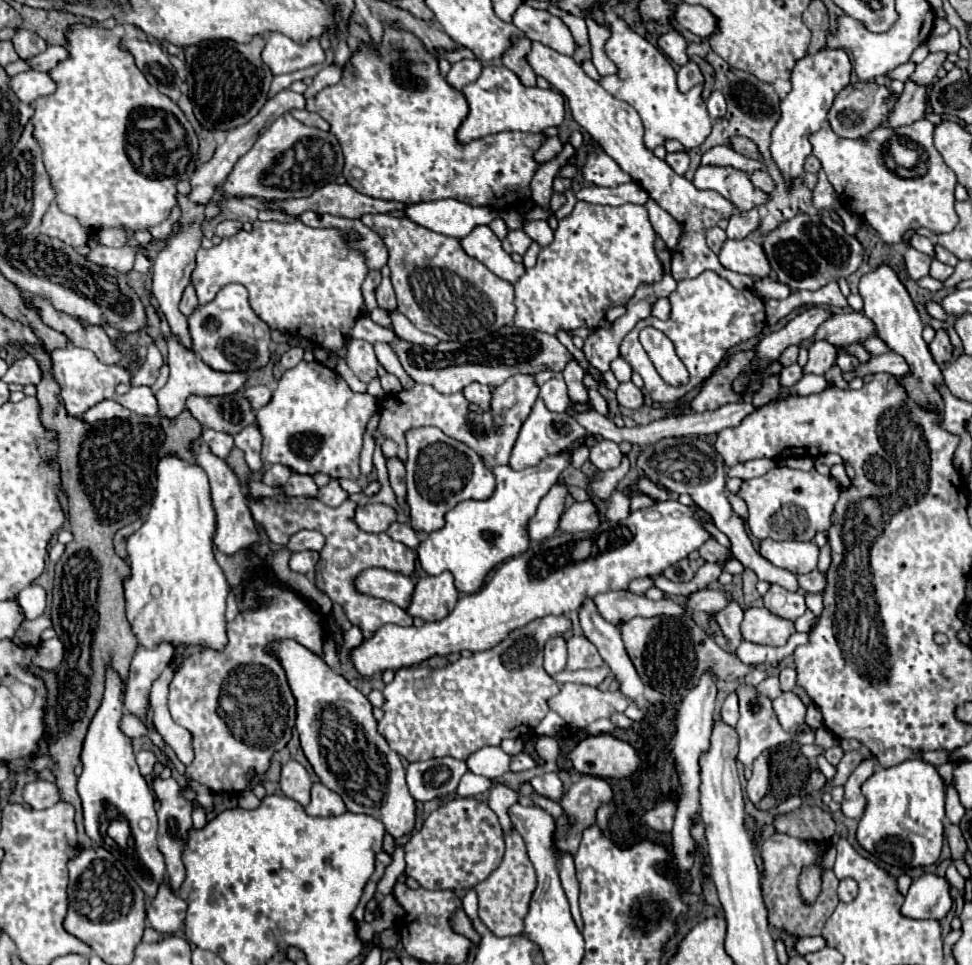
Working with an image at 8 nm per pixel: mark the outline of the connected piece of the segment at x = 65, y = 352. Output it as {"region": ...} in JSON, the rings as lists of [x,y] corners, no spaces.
{"region":[[[68,343],[62,349],[54,349],[50,353],[50,363],[52,363],[52,375],[56,383],[60,385],[60,397],[66,405],[66,413],[70,417],[82,417],[88,409],[98,405],[104,399],[114,399],[114,389],[118,383],[130,383],[130,371],[120,365],[106,365],[94,359],[90,351],[80,349],[72,343]]]}

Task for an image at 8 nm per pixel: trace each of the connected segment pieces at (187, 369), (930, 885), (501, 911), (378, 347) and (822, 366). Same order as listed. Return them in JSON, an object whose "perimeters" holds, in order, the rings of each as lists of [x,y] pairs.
{"perimeters":[[[[152,297],[152,305],[158,311],[160,315],[160,328],[158,332],[151,332],[150,328],[147,328],[147,333],[155,341],[155,337],[164,337],[166,343],[168,343],[168,365],[170,365],[170,379],[168,383],[156,391],[156,401],[158,401],[158,415],[164,417],[164,419],[174,419],[178,417],[184,409],[186,409],[186,399],[190,395],[200,395],[200,397],[222,397],[222,395],[230,395],[230,393],[236,393],[244,381],[246,381],[246,375],[244,373],[230,373],[230,375],[222,375],[220,371],[210,371],[210,367],[206,367],[206,363],[202,363],[202,359],[198,359],[196,353],[190,351],[190,355],[186,355],[186,351],[182,351],[182,347],[178,347],[178,341],[174,341],[171,336],[169,325],[161,312],[159,305],[156,305],[156,299]]],[[[924,873],[920,879],[912,881],[900,913],[908,919],[938,921],[950,911],[950,907],[952,899],[948,893],[948,881],[934,873]]],[[[512,831],[510,837],[506,837],[506,855],[502,865],[482,883],[474,887],[478,895],[478,913],[480,919],[494,935],[498,937],[510,937],[510,935],[520,935],[524,931],[524,917],[528,913],[530,897],[536,889],[536,873],[532,867],[532,861],[526,855],[526,845],[520,841],[520,835]]],[[[374,343],[374,351],[376,351],[378,361],[384,365],[384,369],[400,377],[402,387],[412,387],[412,385],[414,385],[414,381],[406,375],[406,371],[402,369],[402,365],[400,365],[400,361],[398,361],[398,357],[396,357],[396,353],[392,351],[390,345],[386,345],[386,343]]],[[[814,341],[812,347],[808,349],[808,363],[802,367],[802,373],[814,373],[814,375],[824,375],[836,361],[836,349],[834,345],[826,341]]]]}

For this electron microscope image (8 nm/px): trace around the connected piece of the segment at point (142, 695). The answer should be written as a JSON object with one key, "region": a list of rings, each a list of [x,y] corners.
{"region":[[[162,641],[154,649],[146,649],[146,647],[138,645],[138,649],[132,657],[128,685],[124,689],[124,705],[128,711],[136,713],[142,721],[144,721],[144,713],[146,713],[150,687],[160,677],[164,667],[172,661],[172,655],[174,655],[172,643]]]}

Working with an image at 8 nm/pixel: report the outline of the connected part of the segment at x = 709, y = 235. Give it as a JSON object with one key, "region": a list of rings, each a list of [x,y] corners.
{"region":[[[718,225],[706,229],[706,243],[714,253],[718,253],[718,247],[722,247],[724,241],[726,241],[726,233]]]}

